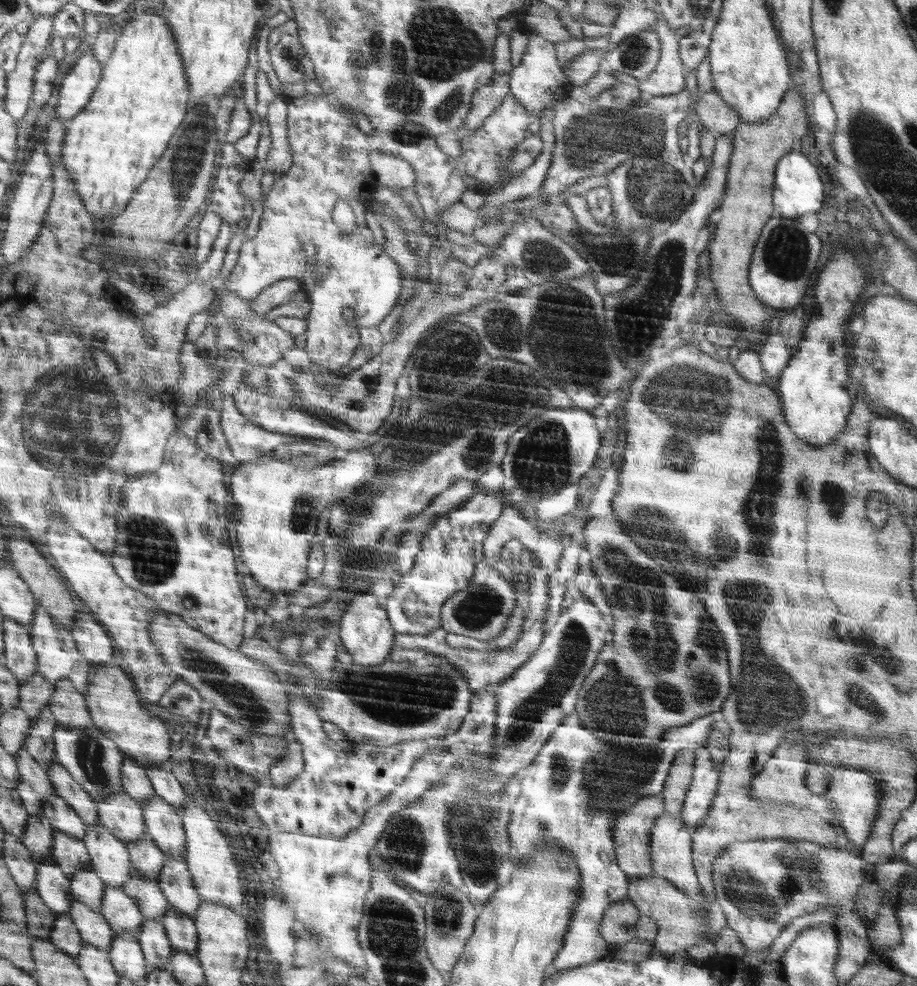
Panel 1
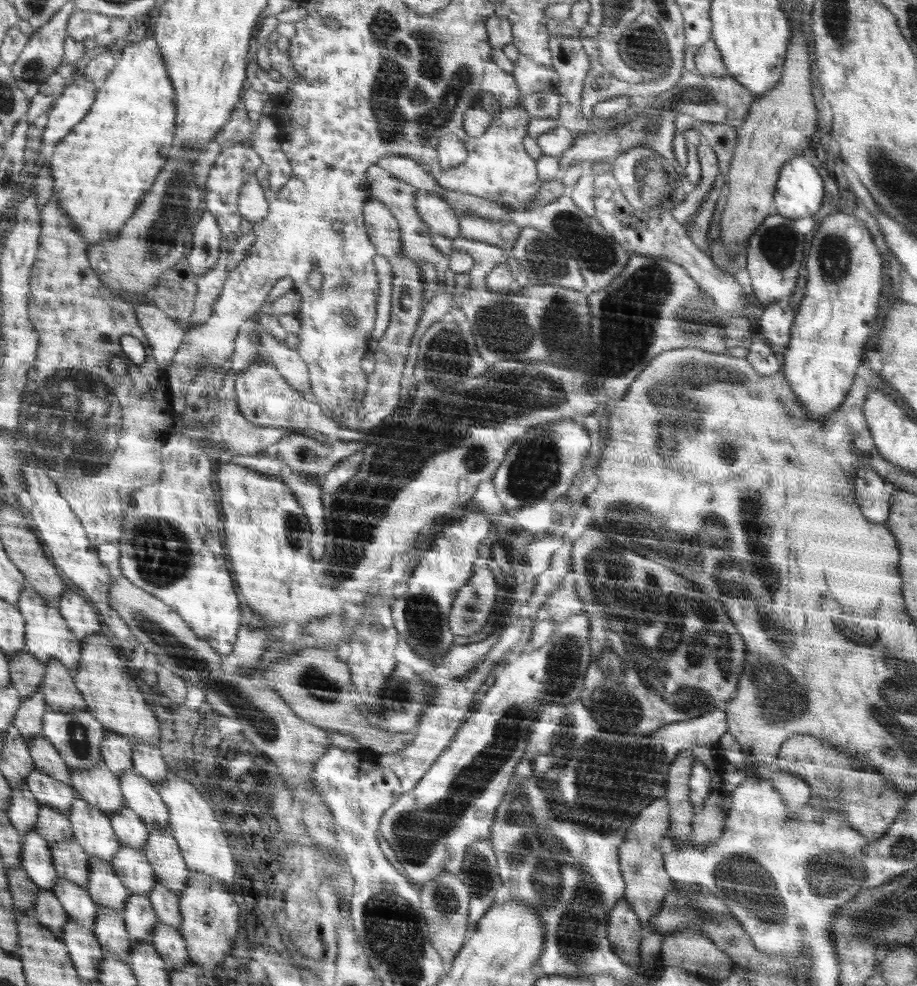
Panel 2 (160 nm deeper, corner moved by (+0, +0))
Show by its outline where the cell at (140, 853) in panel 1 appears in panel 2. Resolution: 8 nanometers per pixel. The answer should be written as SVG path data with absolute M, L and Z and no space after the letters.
M122 807L109 814L111 827L120 844L143 852L149 830L147 824L130 807Z

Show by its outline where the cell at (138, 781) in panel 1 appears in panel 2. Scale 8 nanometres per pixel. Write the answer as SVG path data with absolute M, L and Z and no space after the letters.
M107 729L102 742L102 760L105 765L116 775L119 776L128 769L133 769L131 740L113 730Z

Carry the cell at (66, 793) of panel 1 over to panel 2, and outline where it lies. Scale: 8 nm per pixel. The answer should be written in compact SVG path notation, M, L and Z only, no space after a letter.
M45 731L38 733L31 740L30 745L37 768L47 772L52 778L71 786L69 767L56 747L48 740Z

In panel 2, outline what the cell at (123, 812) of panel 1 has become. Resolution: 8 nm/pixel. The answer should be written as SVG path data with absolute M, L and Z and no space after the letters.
M102 760L87 769L70 769L71 786L78 796L98 807L106 816L127 806L119 787L119 778Z

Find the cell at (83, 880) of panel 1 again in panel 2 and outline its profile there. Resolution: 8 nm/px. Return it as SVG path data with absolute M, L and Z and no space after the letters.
M66 839L49 844L57 875L72 884L88 890L88 867L90 857L75 840Z

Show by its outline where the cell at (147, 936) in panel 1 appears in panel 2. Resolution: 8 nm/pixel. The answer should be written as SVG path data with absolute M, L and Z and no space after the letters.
M131 894L130 898L126 900L126 906L124 906L121 916L133 944L140 941L151 943L151 932L156 928L158 918L147 896Z

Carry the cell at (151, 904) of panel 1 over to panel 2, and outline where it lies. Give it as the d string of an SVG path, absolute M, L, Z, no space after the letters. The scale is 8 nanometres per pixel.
M121 844L110 863L131 894L148 897L154 890L155 872L142 851Z

